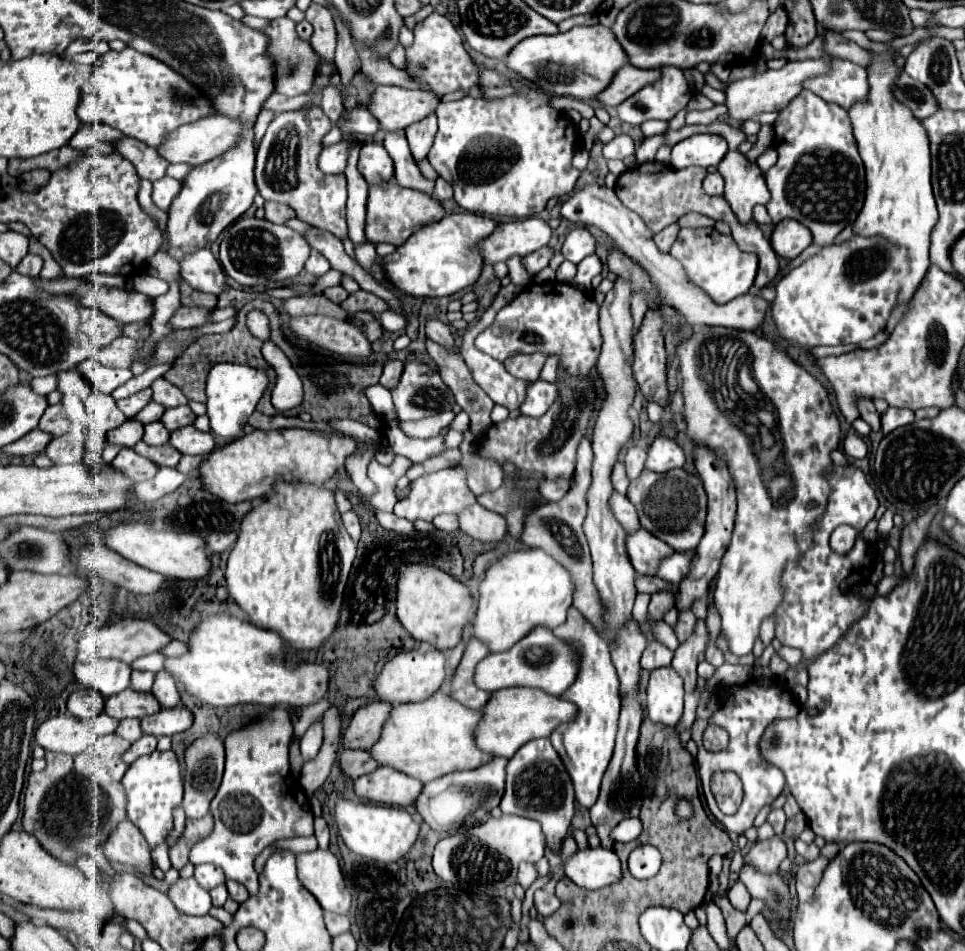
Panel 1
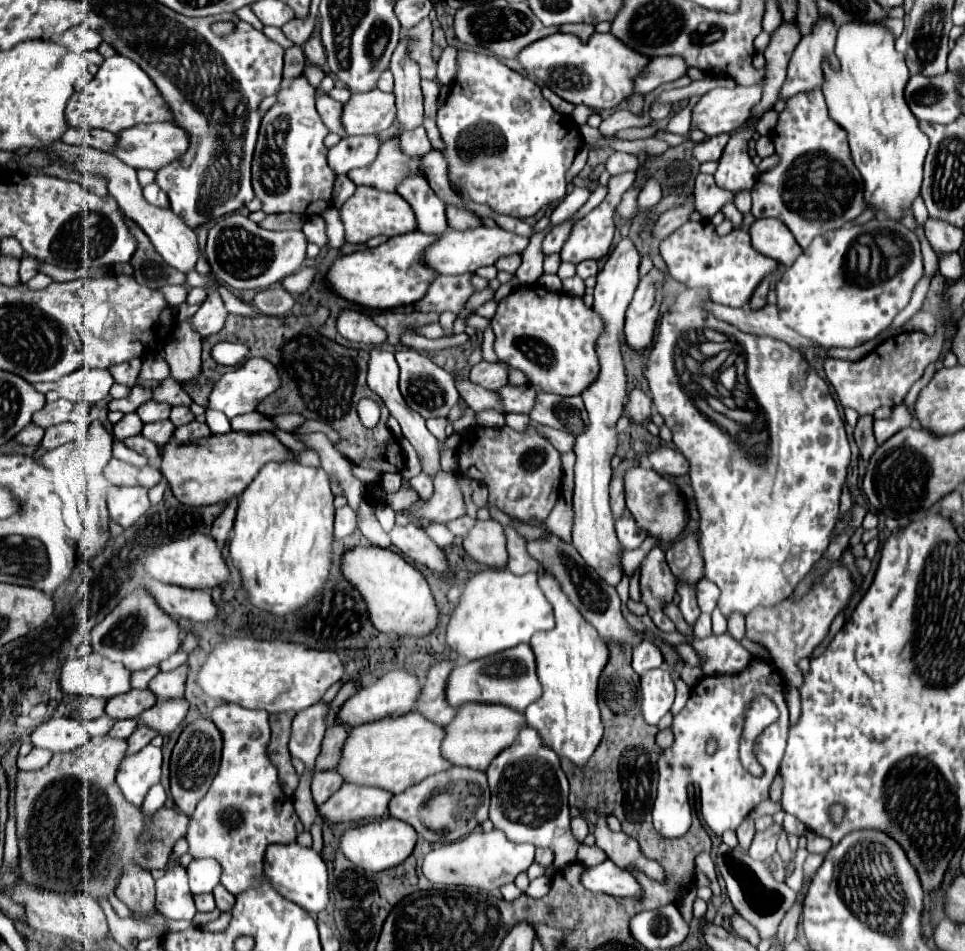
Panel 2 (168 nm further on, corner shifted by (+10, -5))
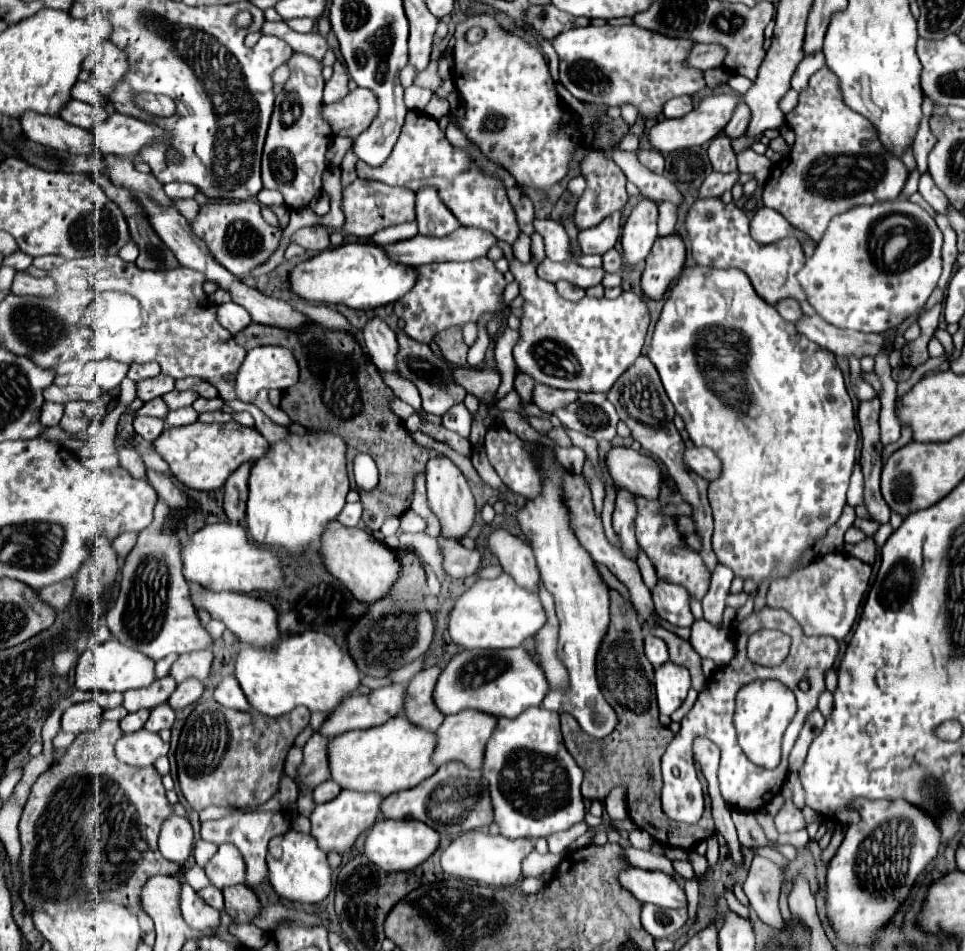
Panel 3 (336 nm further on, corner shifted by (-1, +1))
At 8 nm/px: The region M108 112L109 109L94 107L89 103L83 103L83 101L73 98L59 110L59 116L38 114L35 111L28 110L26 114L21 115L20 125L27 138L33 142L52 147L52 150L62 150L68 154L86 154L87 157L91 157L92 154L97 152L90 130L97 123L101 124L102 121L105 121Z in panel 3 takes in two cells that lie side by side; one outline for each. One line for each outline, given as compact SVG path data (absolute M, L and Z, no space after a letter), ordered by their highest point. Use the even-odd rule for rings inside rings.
M73 98L59 110L58 117L64 119L66 123L73 124L73 126L91 130L97 123L101 124L102 121L105 121L108 112L109 109L94 107Z
M28 112L20 117L20 125L27 138L33 142L52 147L52 150L66 151L68 154L96 154L91 131L66 123L57 115Z

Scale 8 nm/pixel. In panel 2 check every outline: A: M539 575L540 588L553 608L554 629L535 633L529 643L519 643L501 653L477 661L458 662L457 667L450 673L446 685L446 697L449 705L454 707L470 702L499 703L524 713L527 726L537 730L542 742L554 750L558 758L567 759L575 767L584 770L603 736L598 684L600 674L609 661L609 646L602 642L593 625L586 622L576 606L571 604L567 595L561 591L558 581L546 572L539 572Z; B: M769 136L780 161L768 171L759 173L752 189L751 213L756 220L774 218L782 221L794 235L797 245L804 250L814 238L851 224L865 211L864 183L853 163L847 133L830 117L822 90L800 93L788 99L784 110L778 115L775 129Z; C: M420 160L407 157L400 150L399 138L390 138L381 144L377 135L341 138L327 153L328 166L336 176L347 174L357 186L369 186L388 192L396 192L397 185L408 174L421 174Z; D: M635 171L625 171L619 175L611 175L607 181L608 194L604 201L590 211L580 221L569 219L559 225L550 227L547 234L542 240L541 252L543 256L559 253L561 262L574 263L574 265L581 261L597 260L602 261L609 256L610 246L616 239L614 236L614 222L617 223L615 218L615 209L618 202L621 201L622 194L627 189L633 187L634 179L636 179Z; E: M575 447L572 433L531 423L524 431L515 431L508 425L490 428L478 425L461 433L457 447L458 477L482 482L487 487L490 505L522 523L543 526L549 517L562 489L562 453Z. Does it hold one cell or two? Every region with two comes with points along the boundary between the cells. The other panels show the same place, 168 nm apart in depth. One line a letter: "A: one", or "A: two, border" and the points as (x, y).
A: two, border (528, 644), (533, 652), (536, 674), (540, 681), (542, 694), (525, 712)
B: one
C: two, border (381, 144), (371, 162), (365, 166), (353, 168), (347, 174)
D: two, border (575, 221), (570, 227), (559, 252)
E: two, border (536, 424), (535, 426), (559, 452)

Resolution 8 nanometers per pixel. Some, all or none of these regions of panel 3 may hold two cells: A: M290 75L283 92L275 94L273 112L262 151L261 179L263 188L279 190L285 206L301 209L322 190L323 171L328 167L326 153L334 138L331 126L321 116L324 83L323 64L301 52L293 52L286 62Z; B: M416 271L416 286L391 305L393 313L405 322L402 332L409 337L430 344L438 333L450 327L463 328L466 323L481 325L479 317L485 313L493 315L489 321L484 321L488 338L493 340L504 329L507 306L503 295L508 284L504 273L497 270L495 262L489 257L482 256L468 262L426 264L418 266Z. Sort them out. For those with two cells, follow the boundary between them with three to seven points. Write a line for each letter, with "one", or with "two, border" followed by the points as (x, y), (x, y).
A: one
B: one

